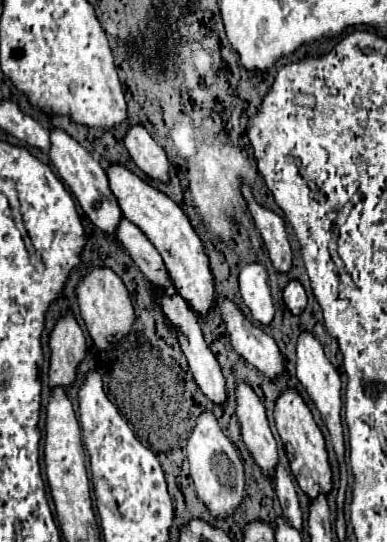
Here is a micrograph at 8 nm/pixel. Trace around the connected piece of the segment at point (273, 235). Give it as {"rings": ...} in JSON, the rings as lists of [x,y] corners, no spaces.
{"rings":[[[247,184],[241,186],[241,194],[247,200],[247,208],[253,216],[253,222],[255,222],[261,238],[263,238],[263,244],[269,252],[273,266],[279,272],[289,272],[291,270],[291,246],[289,246],[289,240],[287,240],[283,220],[275,212],[257,204],[253,194],[251,194],[251,188]]]}

